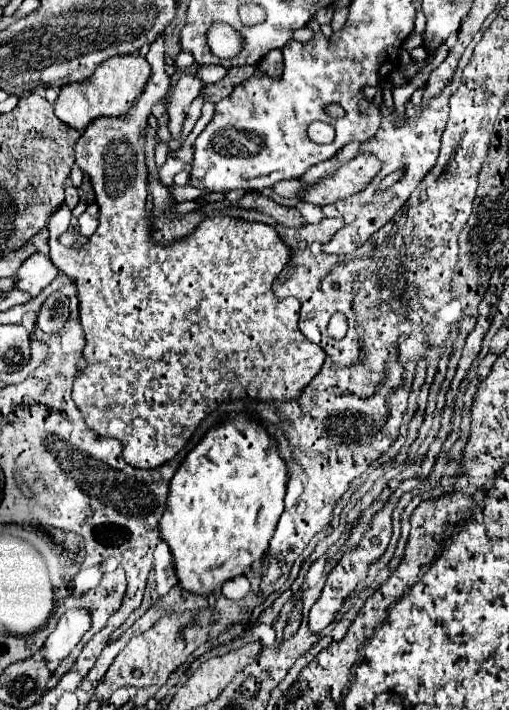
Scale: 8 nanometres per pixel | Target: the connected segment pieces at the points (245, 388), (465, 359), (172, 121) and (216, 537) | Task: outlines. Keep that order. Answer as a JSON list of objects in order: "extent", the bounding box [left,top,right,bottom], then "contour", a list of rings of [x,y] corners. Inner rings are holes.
[{"extent":[49,38,325,468],"contour":[[[157,38],[149,52],[147,52],[147,60],[151,62],[153,68],[153,76],[147,82],[143,94],[137,98],[137,102],[131,106],[129,114],[123,114],[121,118],[95,118],[81,134],[81,138],[75,144],[75,164],[89,176],[93,190],[95,190],[95,202],[99,206],[99,228],[95,230],[95,234],[89,238],[89,242],[81,248],[67,248],[63,246],[59,240],[49,240],[51,252],[49,258],[53,260],[53,264],[69,274],[75,282],[77,282],[77,290],[79,290],[79,318],[81,318],[81,326],[85,330],[87,336],[87,346],[83,350],[83,356],[87,360],[85,370],[81,370],[75,378],[75,386],[73,386],[73,400],[79,406],[79,410],[83,412],[83,418],[87,422],[87,426],[91,430],[95,430],[101,436],[111,436],[121,440],[123,444],[123,458],[127,464],[135,466],[135,468],[157,468],[161,464],[165,464],[167,460],[171,460],[191,438],[191,434],[197,430],[197,426],[201,424],[201,420],[213,412],[217,408],[219,402],[229,400],[229,398],[257,398],[257,400],[295,400],[299,398],[301,390],[311,382],[311,378],[321,370],[323,362],[325,362],[325,350],[313,342],[309,342],[299,326],[297,326],[297,318],[299,318],[299,302],[281,302],[273,290],[271,284],[273,280],[279,276],[279,272],[285,268],[287,260],[289,260],[289,248],[279,240],[275,228],[261,224],[261,222],[243,222],[237,218],[229,218],[229,216],[213,216],[213,218],[205,218],[191,236],[177,240],[173,244],[157,244],[151,238],[151,226],[149,226],[149,214],[145,210],[147,206],[147,166],[145,166],[145,136],[147,136],[147,116],[151,114],[153,106],[163,100],[169,92],[169,76],[165,74],[163,66],[165,66],[165,52],[163,52],[163,40],[165,38]]]},{"extent":[449,318,491,394],"contour":[[[477,318],[476,327],[467,336],[467,340],[465,340],[465,346],[463,346],[463,352],[461,352],[461,360],[459,360],[457,370],[455,370],[455,376],[453,376],[453,380],[451,380],[449,394],[457,394],[461,378],[465,378],[465,374],[467,374],[469,368],[471,368],[471,362],[477,358],[477,354],[479,354],[479,350],[481,350],[481,340],[483,340],[485,332],[489,330],[489,324],[491,324],[491,318]]]},{"extent":[167,74,203,142],"contour":[[[183,74],[175,82],[175,86],[173,86],[173,90],[167,98],[167,112],[169,112],[167,128],[169,128],[169,134],[171,134],[173,142],[181,140],[183,122],[185,122],[185,108],[197,98],[201,88],[203,88],[201,80],[195,78],[193,74]]]},{"extent":[159,412,287,596],"contour":[[[233,412],[205,432],[197,446],[193,446],[183,458],[177,474],[171,478],[165,516],[159,522],[161,538],[171,548],[181,588],[193,594],[209,596],[221,590],[225,580],[245,574],[253,562],[263,558],[285,508],[283,498],[287,478],[287,464],[277,450],[277,440],[269,436],[263,422],[255,420],[253,412]]]}]

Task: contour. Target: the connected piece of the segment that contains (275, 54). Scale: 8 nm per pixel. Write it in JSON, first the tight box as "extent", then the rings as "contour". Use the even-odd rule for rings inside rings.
{"extent":[261,50,281,76],"contour":[[[271,50],[265,60],[261,60],[261,70],[269,76],[281,74],[281,50]]]}

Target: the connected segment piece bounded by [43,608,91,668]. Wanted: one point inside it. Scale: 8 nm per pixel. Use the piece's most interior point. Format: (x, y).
(74, 623)

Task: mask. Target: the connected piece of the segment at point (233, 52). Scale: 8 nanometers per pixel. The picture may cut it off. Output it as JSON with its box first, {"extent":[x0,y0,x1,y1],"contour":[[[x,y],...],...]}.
{"extent":[207,22,243,59],"contour":[[[215,22],[209,28],[207,44],[213,54],[221,59],[229,59],[236,56],[243,48],[243,38],[237,30],[233,30],[233,26],[225,22]]]}

